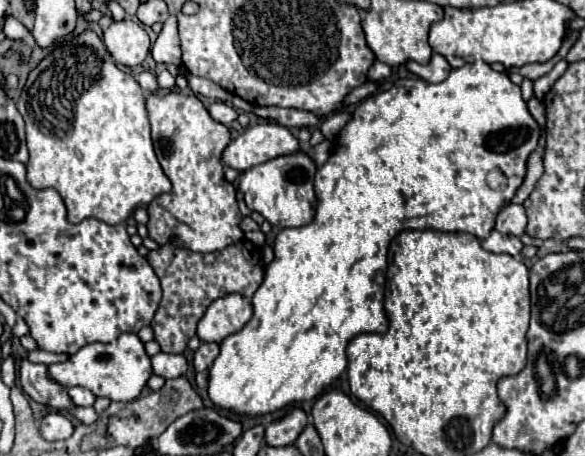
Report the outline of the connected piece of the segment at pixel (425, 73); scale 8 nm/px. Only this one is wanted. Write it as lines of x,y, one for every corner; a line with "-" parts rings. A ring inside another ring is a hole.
433,54
427,64
417,64
413,60
407,60
405,68
413,72
415,76
421,76
427,82
443,82
451,72
449,62
441,54

